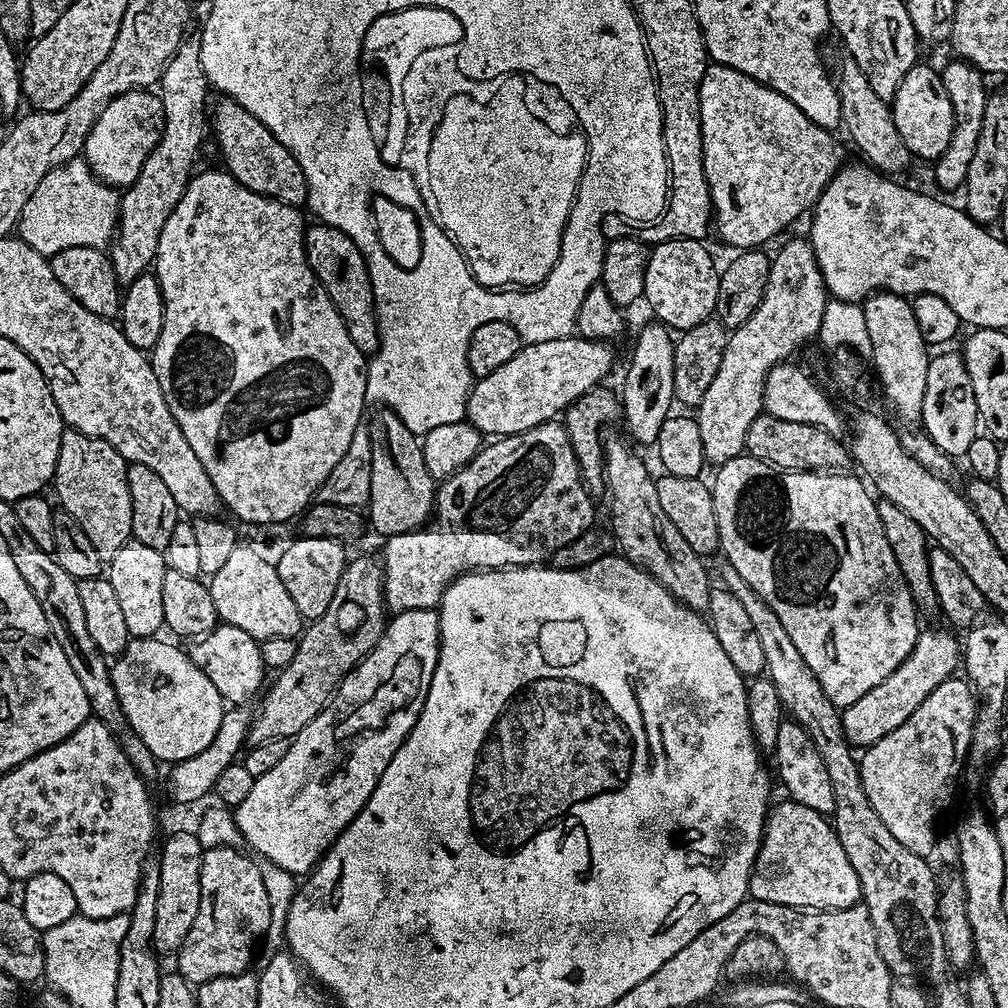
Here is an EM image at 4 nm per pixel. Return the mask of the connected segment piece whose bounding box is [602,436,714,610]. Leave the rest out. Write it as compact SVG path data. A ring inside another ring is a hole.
M612 436L602 444L602 488L608 491L608 512L612 515L610 531L616 538L619 555L651 574L679 604L693 610L707 609L714 587L713 581L708 581L708 568L704 565L707 563L692 549L690 542L682 538L678 526L670 522L666 510L662 510L654 476L648 473L643 458L635 452L637 449L625 440Z

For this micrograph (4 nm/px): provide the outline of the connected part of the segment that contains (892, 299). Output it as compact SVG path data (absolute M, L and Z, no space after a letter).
M878 292L863 301L862 307L866 314L866 331L870 333L872 343L870 363L876 367L880 388L902 419L919 421L922 398L926 398L926 370L930 348L918 330L911 299L893 292Z

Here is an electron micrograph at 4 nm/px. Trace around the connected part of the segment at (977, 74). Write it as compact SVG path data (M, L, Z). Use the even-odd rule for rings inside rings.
M952 58L945 68L939 69L942 82L946 86L946 94L950 94L950 102L954 106L954 134L950 138L950 146L934 161L936 168L932 176L936 184L946 191L963 189L966 173L970 171L970 162L974 159L974 146L978 146L978 134L982 131L982 114L986 114L986 102L990 95L984 89L985 73L980 72L973 64L959 58Z

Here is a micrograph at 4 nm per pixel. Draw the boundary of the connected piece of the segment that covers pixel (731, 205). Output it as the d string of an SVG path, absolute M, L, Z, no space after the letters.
M709 63L702 74L700 117L706 182L712 195L714 232L732 250L756 250L788 228L804 211L815 209L818 198L826 190L837 171L845 163L844 152L829 129L818 126L773 88L759 84L725 64Z

